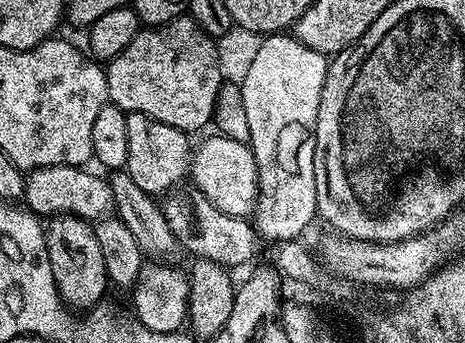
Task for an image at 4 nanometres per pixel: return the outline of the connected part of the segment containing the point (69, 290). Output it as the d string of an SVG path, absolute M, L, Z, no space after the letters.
M74 214L53 216L46 225L48 254L54 271L60 297L69 310L91 311L101 304L104 288L110 282L106 275L106 263L102 261L102 247L98 247L95 228L87 220Z

